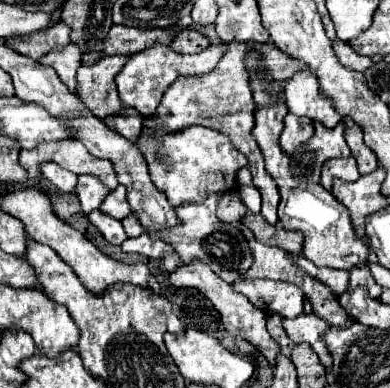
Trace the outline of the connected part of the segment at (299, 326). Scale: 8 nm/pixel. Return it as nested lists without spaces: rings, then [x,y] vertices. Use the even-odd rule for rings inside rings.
[[[300,313],[294,319],[284,319],[284,329],[290,339],[304,339],[312,345],[312,349],[318,353],[320,361],[326,365],[326,369],[332,367],[332,355],[328,353],[328,347],[324,345],[322,335],[330,329],[330,325],[316,317],[314,313]]]

